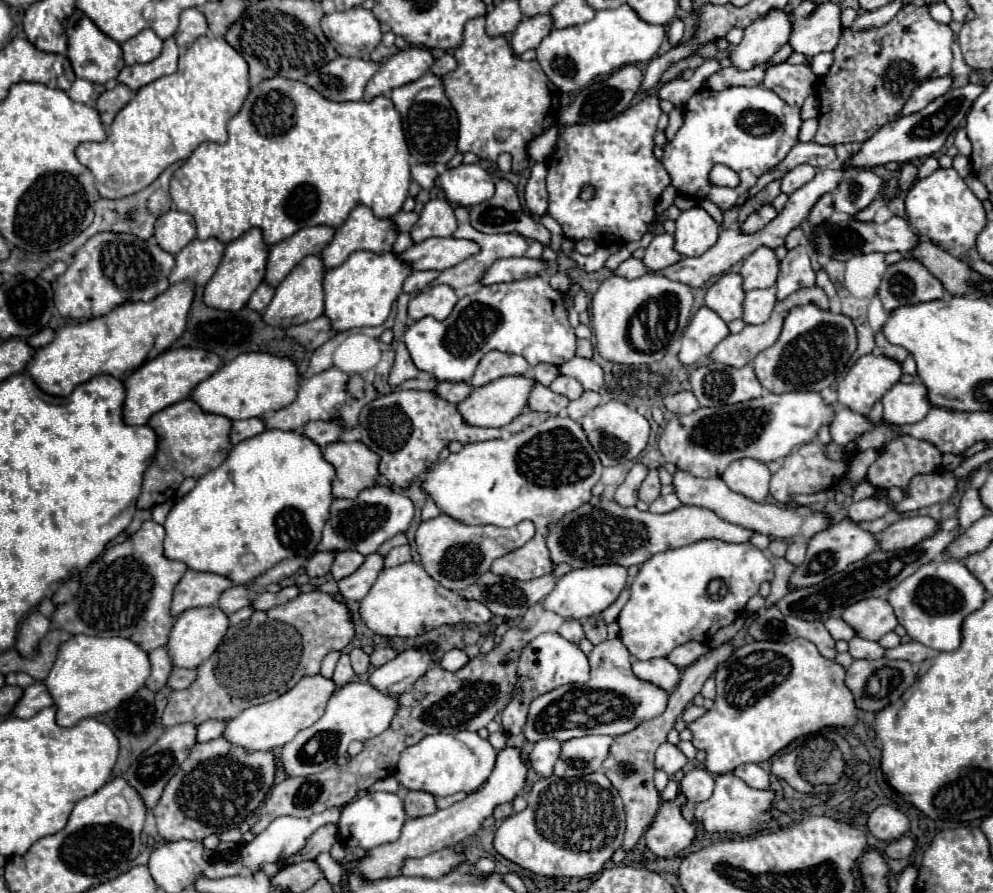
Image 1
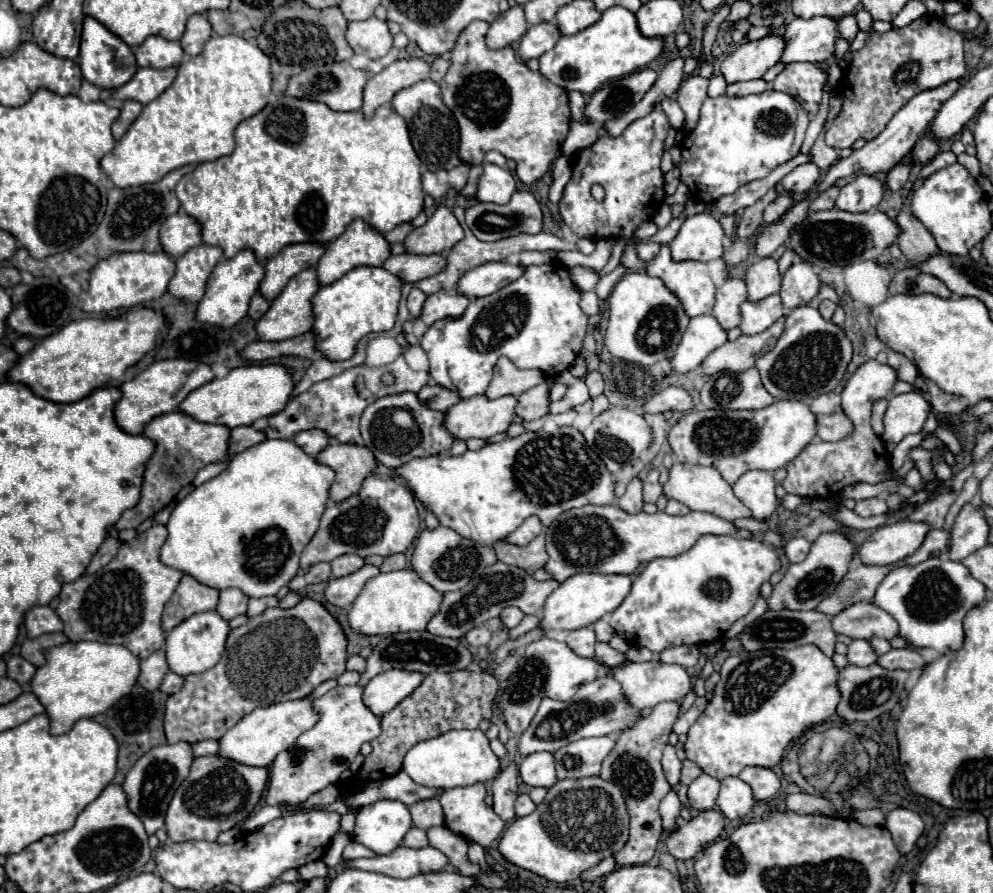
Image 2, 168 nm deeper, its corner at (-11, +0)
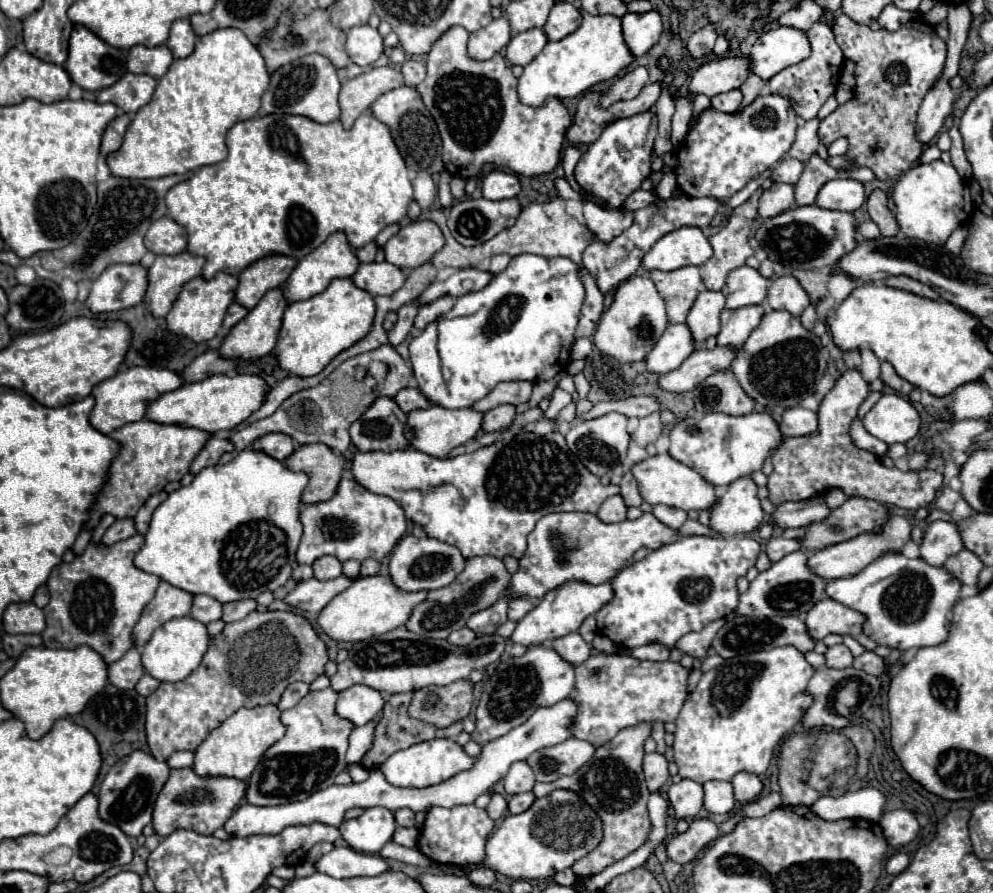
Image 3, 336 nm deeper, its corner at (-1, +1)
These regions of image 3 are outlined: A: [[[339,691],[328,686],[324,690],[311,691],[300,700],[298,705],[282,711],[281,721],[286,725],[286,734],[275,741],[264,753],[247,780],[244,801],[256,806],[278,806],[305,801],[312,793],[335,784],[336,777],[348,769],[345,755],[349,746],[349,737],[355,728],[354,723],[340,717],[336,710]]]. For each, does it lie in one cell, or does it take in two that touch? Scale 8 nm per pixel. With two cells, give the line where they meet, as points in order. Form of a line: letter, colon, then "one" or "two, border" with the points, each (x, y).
A: one

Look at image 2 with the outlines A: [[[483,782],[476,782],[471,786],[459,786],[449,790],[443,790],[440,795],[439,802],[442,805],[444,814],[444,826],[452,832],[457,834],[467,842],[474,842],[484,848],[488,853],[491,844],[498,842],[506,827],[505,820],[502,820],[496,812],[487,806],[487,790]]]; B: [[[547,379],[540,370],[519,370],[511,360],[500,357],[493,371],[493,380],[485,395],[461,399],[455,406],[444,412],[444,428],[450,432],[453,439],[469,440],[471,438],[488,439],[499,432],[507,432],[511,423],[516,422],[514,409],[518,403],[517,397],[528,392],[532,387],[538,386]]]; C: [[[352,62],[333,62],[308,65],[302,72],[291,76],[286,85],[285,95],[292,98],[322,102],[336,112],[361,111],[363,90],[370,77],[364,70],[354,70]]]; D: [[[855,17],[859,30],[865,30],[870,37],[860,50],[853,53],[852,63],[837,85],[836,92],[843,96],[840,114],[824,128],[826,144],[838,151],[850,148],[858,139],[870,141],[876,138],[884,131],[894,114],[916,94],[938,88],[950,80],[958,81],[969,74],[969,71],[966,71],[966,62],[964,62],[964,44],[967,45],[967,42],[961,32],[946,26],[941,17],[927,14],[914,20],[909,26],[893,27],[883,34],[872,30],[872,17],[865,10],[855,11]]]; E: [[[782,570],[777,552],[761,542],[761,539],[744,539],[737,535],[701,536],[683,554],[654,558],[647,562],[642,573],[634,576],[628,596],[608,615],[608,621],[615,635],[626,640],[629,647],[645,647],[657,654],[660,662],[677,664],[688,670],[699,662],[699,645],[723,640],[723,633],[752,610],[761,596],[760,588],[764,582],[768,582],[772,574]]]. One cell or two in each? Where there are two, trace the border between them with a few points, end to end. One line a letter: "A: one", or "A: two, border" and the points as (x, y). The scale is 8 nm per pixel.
A: one
B: two, border (484, 395), (491, 399), (504, 395), (516, 397)
C: one
D: one
E: two, border (697, 647), (694, 644), (673, 645), (665, 648), (658, 656)

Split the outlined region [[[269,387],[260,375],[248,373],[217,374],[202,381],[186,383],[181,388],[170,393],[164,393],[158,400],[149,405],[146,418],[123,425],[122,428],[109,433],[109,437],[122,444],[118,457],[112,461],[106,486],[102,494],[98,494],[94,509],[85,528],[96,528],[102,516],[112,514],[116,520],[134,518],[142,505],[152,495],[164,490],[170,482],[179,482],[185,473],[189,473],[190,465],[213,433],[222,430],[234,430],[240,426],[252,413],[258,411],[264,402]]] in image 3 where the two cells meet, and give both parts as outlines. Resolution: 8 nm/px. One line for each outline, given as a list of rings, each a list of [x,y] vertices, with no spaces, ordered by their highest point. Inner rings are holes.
[[[248,373],[217,374],[202,381],[186,383],[170,393],[164,393],[149,405],[146,418],[163,424],[182,425],[202,429],[207,433],[234,430],[252,413],[258,411],[264,402],[269,387],[260,375]]]
[[[149,418],[123,425],[109,433],[109,437],[122,444],[122,448],[110,465],[106,486],[102,494],[98,494],[85,528],[96,528],[101,517],[108,513],[116,520],[134,518],[148,498],[163,491],[166,484],[179,482],[185,473],[189,473],[191,463],[208,443],[211,435],[202,429],[158,423]]]

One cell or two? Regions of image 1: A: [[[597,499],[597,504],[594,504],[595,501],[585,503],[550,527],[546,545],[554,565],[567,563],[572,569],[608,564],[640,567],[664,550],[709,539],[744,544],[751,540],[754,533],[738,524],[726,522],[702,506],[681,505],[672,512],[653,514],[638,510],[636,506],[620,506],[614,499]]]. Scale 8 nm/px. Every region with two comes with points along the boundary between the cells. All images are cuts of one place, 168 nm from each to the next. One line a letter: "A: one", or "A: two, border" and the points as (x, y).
A: one

